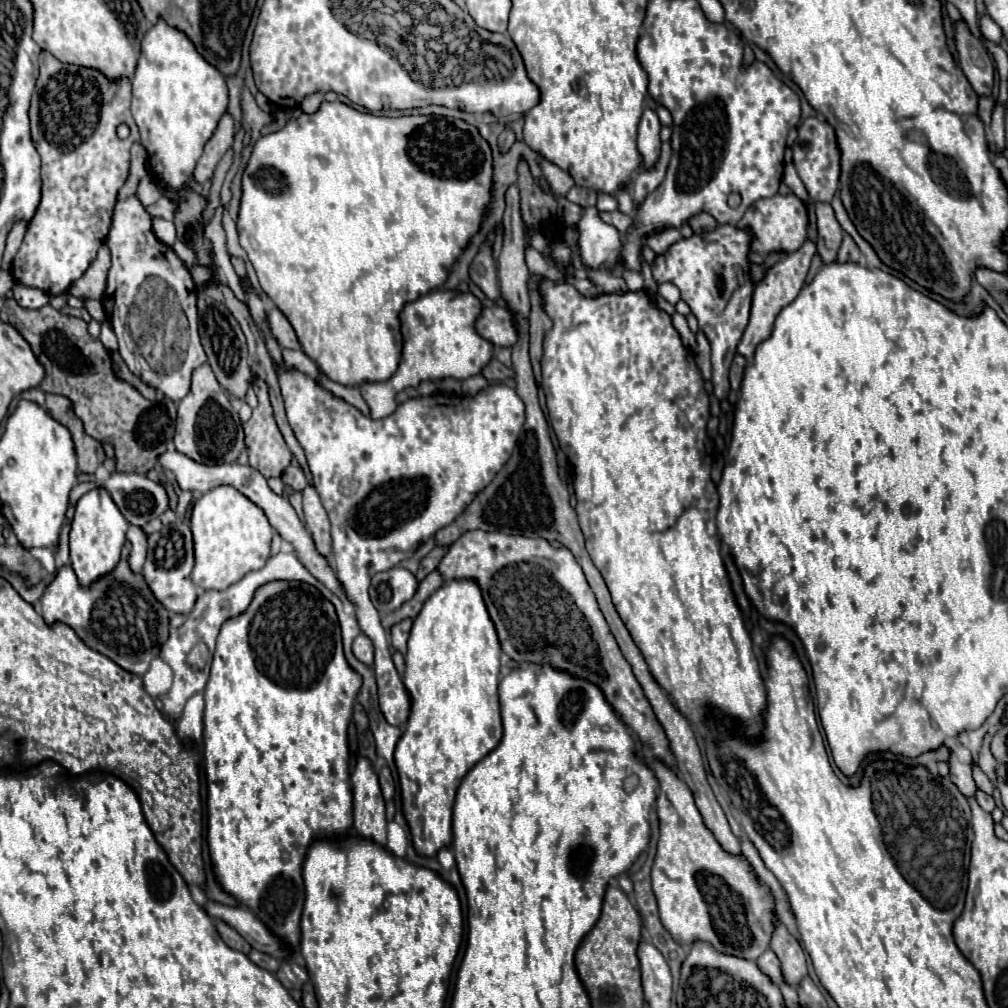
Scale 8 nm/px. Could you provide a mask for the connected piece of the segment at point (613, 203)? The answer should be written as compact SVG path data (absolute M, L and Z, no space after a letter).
M598 192L596 206L598 206L602 212L614 212L614 210L618 210L618 200L616 200L616 196L612 196L612 194Z

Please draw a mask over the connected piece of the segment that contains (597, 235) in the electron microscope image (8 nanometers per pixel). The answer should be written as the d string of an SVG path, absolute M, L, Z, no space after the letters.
M596 206L584 210L582 220L578 222L578 232L582 260L592 268L600 268L622 248L620 232L600 220Z

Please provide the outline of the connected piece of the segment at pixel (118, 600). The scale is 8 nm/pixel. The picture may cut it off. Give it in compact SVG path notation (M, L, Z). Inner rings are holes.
M126 542L118 566L104 574L104 578L92 582L92 586L82 586L70 564L62 566L54 580L44 588L40 610L48 624L56 620L68 624L92 650L108 656L124 670L142 676L150 668L150 662L160 654L160 646L168 640L170 612L148 590L144 576L130 570L128 554L130 546Z

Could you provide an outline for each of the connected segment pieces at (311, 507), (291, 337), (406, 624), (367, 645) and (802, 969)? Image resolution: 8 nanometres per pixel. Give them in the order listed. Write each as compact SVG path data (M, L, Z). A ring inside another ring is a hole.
M308 484L302 490L302 504L304 504L304 520L308 530L312 532L312 538L316 542L316 548L320 554L330 558L330 522L326 516L326 510L320 502L320 496L312 484Z
M272 308L268 312L268 326L270 326L272 336L280 342L280 346L292 348L292 350L300 350L302 348L292 324L286 320L286 316L278 308Z
M410 618L398 622L398 624L394 624L390 628L390 642L400 654L406 654L406 640L408 640L410 628L412 628L412 620Z
M366 634L356 636L356 640L352 644L352 650L354 650L356 658L362 660L364 664L368 664L368 666L374 664L374 646L372 646L372 642L370 642L370 638Z
M774 916L774 932L772 932L770 948L776 952L776 956L782 962L784 980L792 986L798 986L798 982L808 974L806 956L804 956L802 946L790 936L786 926L776 916Z

